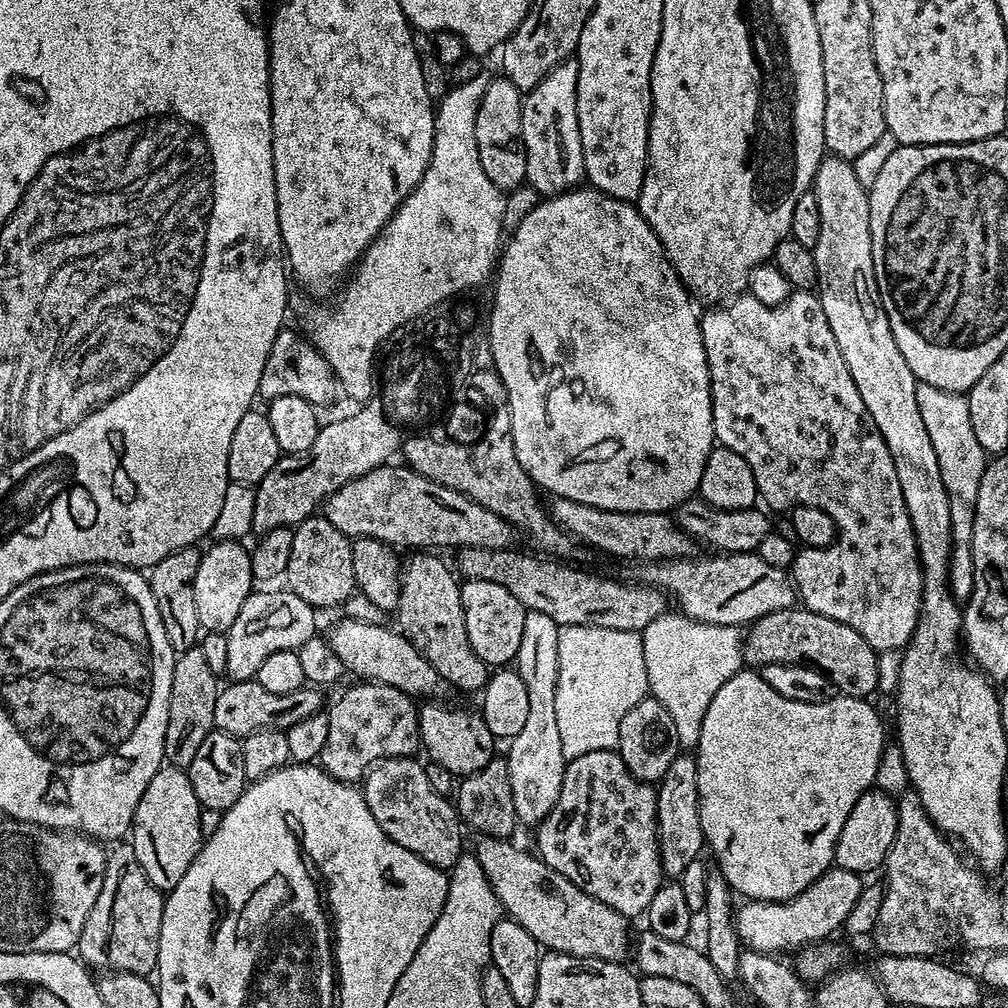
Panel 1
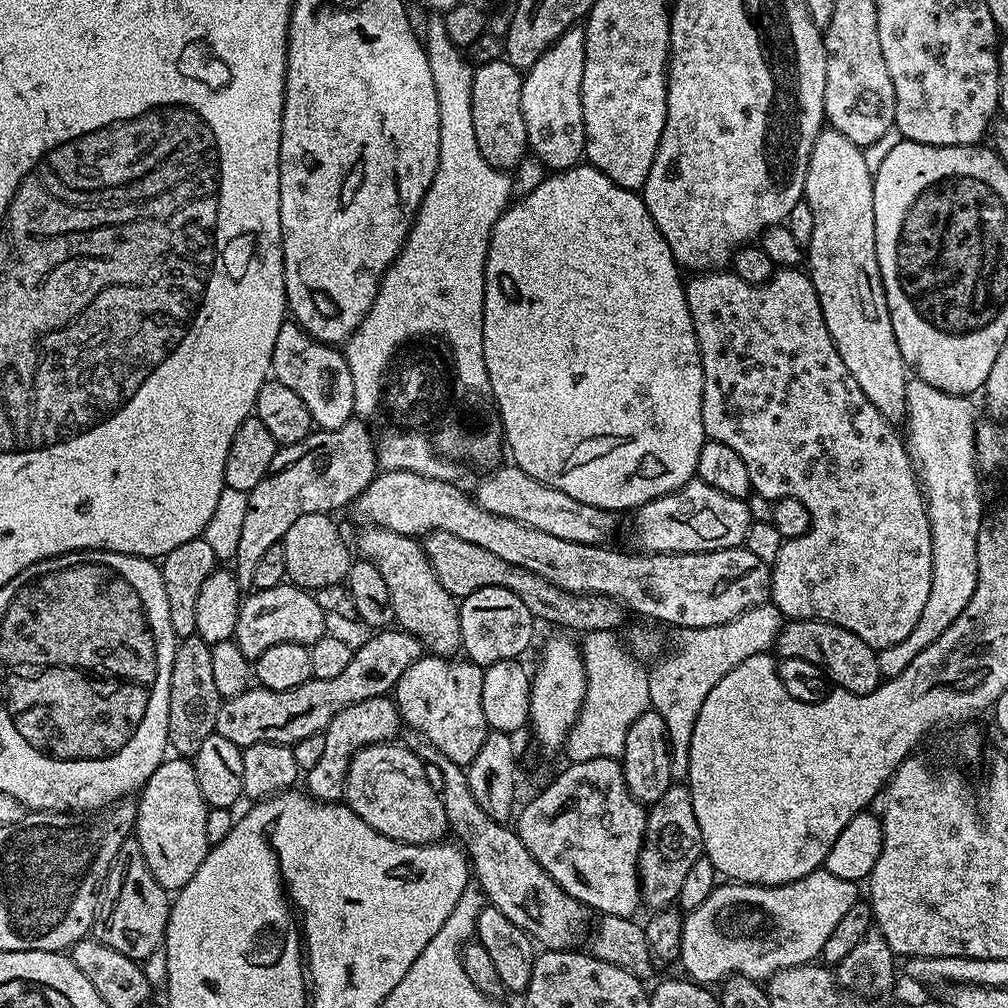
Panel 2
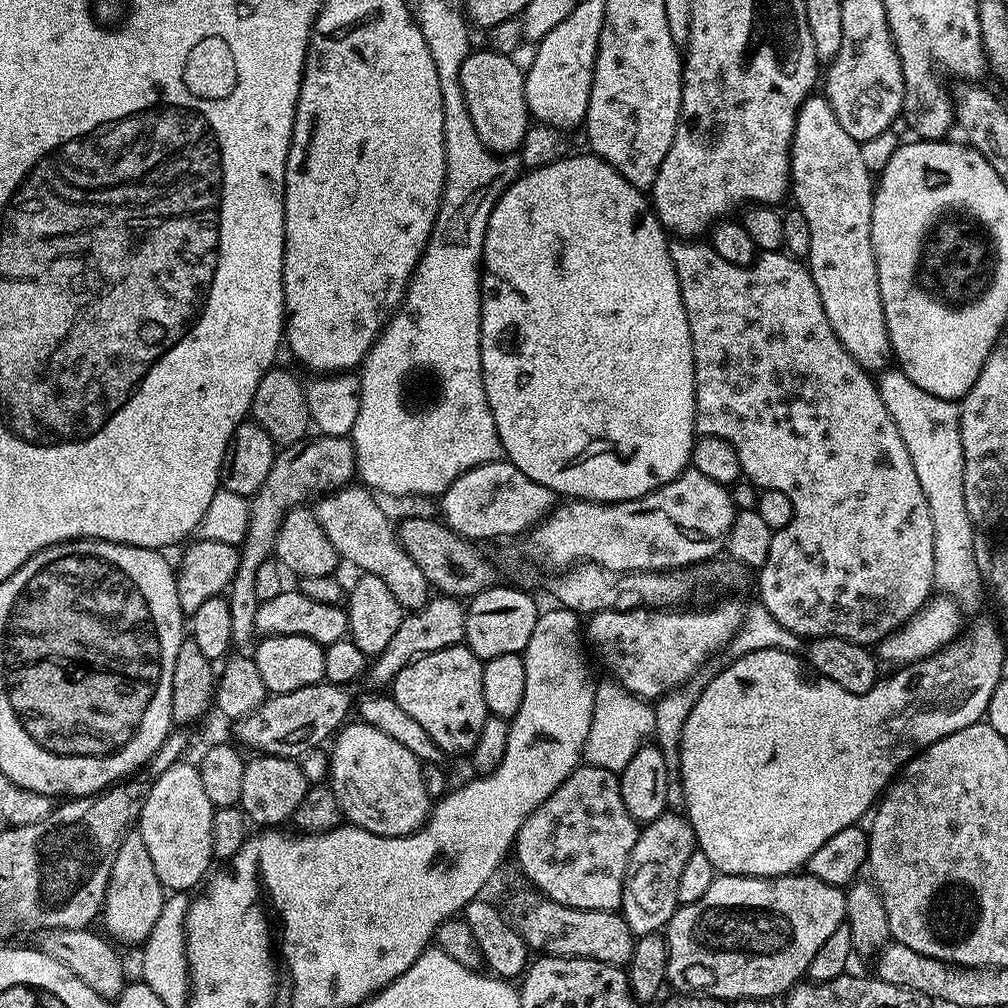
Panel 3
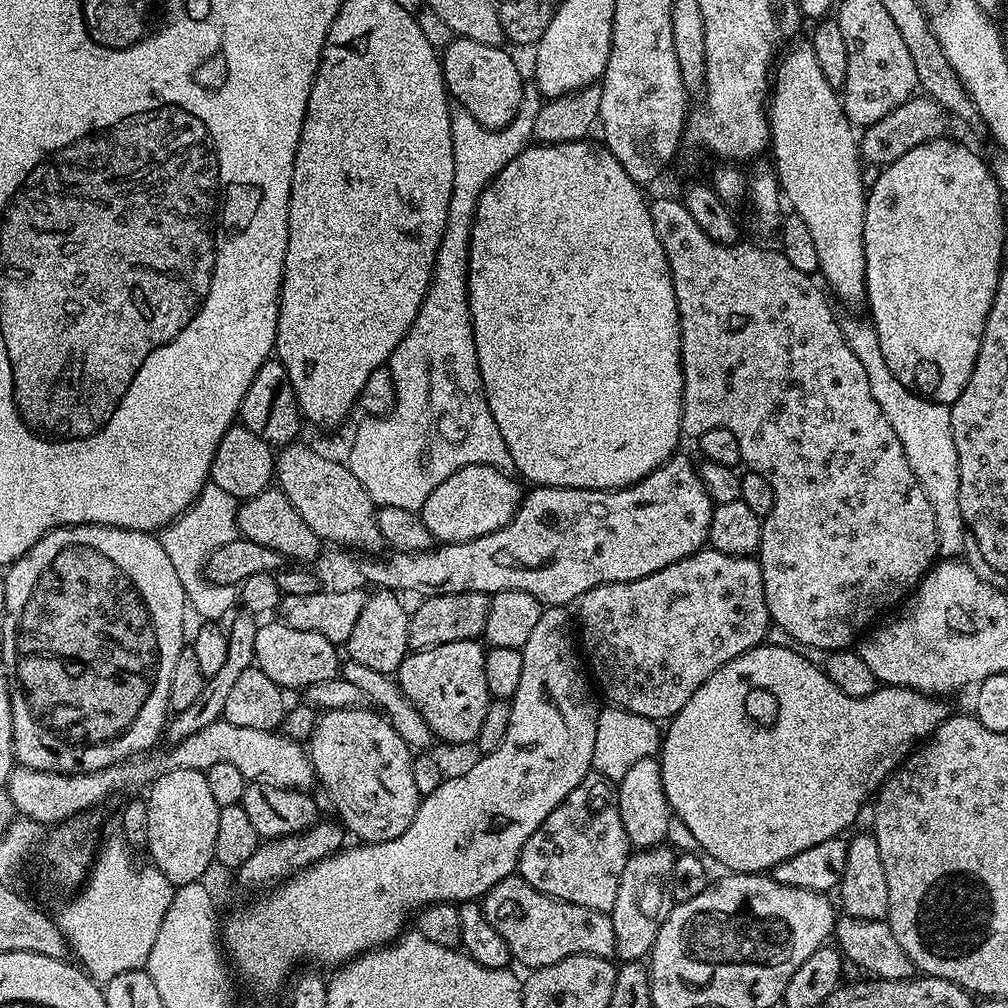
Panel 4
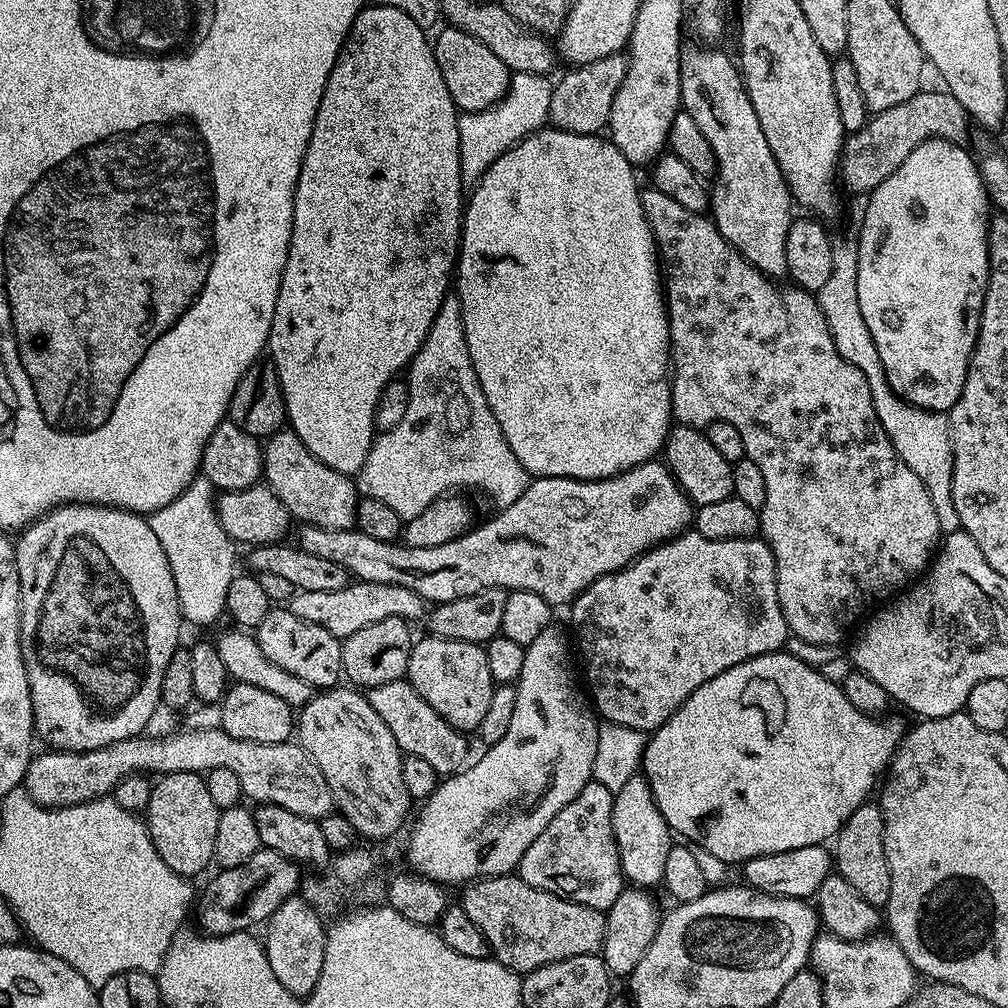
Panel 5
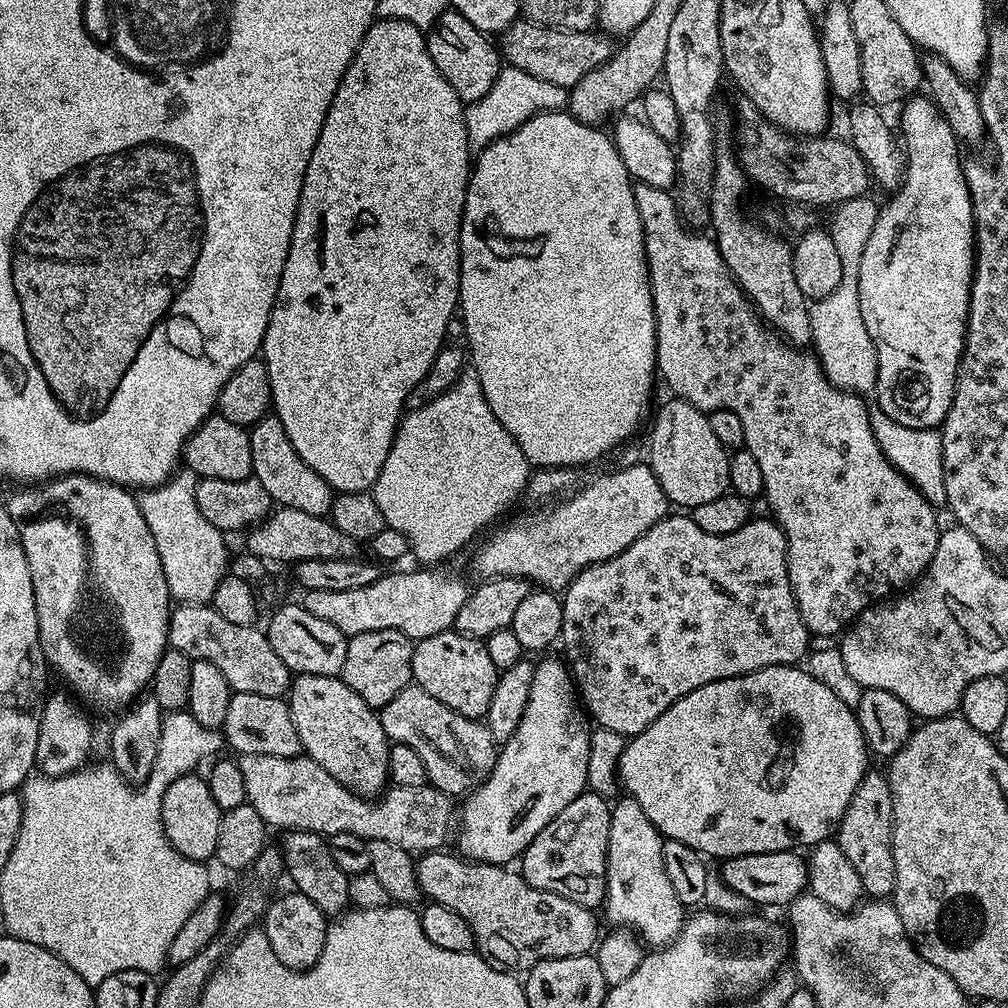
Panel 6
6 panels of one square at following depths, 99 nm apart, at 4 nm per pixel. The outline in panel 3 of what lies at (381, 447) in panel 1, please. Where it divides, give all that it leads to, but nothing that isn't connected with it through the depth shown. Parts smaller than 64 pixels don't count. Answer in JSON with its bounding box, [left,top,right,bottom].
[226,436,356,645]

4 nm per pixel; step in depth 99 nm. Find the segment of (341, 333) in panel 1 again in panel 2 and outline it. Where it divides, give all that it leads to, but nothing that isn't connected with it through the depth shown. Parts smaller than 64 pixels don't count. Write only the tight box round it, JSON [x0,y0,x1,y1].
[342,18,512,412]

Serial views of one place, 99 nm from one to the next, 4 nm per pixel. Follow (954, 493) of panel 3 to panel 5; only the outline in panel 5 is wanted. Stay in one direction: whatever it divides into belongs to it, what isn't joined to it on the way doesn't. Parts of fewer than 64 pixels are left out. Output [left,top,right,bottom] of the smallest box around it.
[815,239,961,533]

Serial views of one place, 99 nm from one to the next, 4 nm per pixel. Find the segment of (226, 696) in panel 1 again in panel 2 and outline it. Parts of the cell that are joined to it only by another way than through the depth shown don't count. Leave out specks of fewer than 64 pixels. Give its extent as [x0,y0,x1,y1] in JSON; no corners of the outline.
[215,630,422,750]

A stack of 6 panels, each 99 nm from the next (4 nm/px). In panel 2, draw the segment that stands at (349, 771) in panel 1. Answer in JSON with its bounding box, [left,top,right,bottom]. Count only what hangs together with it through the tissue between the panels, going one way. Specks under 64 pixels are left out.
[302,696,402,804]

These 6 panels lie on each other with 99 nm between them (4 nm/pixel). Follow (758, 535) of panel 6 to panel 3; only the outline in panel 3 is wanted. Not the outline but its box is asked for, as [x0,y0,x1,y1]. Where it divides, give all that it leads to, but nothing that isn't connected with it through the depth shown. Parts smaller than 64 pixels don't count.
[586,600,746,702]

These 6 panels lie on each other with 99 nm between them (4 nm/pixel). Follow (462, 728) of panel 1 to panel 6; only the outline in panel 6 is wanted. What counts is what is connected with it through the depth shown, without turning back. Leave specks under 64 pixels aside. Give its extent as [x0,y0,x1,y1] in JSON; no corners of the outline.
[412,630,498,720]

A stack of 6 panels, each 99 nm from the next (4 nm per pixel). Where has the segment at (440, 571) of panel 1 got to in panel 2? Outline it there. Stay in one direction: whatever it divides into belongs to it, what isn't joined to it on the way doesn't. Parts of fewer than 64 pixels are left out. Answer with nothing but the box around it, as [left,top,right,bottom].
[354,526,461,657]

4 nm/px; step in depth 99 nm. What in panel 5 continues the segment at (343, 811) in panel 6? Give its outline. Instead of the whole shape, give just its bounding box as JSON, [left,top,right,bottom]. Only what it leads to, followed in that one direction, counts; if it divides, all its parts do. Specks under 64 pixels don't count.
[22,728,334,820]

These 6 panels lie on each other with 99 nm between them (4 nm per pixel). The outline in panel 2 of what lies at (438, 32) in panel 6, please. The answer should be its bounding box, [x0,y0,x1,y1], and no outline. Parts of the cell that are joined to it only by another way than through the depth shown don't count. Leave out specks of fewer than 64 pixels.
[472,58,529,170]

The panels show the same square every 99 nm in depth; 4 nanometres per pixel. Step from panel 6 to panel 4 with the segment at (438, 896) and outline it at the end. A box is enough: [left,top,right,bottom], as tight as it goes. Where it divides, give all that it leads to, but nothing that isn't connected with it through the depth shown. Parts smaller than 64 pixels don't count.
[482,874,616,969]

